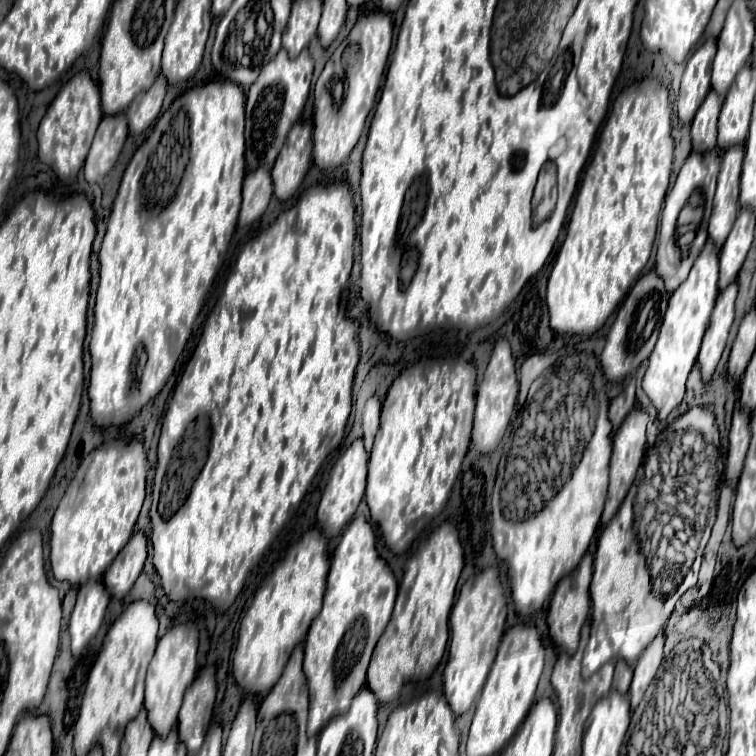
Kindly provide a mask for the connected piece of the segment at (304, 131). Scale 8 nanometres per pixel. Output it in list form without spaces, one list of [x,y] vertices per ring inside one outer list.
[[[297,123],[291,129],[291,135],[287,137],[283,151],[279,153],[275,167],[271,169],[273,189],[279,201],[291,199],[297,193],[299,185],[303,183],[305,173],[309,171],[313,147],[311,133],[313,129],[309,123]]]

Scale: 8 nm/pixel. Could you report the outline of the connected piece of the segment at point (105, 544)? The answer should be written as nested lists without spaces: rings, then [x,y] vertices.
[[[117,439],[101,445],[81,461],[51,523],[51,569],[55,579],[79,587],[103,577],[131,539],[145,501],[145,479],[147,457],[139,439],[131,443]]]

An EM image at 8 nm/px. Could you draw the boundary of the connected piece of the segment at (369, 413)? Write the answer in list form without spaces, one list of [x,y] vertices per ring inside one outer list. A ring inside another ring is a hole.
[[[371,397],[365,405],[365,413],[363,413],[363,441],[365,441],[365,449],[371,453],[375,435],[379,431],[379,417],[381,417],[381,401],[377,397]]]

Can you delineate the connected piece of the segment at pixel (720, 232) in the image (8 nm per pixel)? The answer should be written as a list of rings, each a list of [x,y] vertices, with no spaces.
[[[731,147],[731,151],[725,151],[721,159],[719,185],[715,193],[713,215],[709,219],[709,239],[715,243],[717,251],[721,251],[739,213],[739,177],[743,165],[743,147]]]

